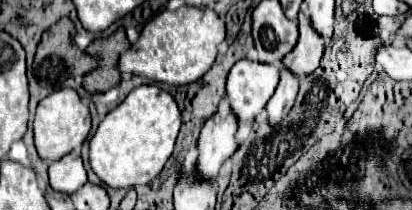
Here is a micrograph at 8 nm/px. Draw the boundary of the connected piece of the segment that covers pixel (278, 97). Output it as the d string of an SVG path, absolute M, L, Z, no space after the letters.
M284 67L280 69L280 83L266 105L272 125L278 125L280 119L286 117L286 113L294 105L294 99L298 93L298 83L300 83L298 77L290 69L284 69Z

